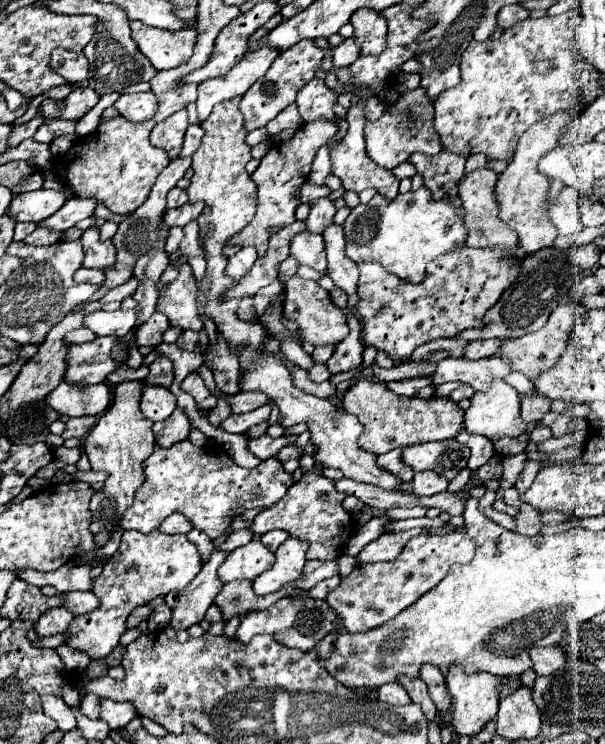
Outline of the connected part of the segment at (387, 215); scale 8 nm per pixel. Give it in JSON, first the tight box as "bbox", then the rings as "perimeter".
{"bbox":[343,187,467,283],"perimeter":[[[425,187],[405,195],[399,193],[395,199],[375,195],[367,205],[357,205],[351,209],[351,215],[343,223],[347,243],[345,255],[355,263],[381,263],[397,277],[409,283],[421,283],[425,279],[425,267],[429,261],[453,251],[455,245],[465,243],[467,229],[465,221],[457,215],[459,207],[459,199],[433,201]]]}

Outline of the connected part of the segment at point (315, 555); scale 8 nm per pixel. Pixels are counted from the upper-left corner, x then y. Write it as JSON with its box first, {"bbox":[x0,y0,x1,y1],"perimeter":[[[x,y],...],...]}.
{"bbox":[251,463,353,561],"perimeter":[[[315,463],[309,473],[305,473],[297,483],[289,487],[287,495],[281,501],[271,505],[269,509],[263,509],[253,519],[251,531],[263,535],[269,529],[285,529],[289,535],[303,535],[303,539],[311,541],[307,559],[331,561],[339,557],[343,543],[347,543],[347,539],[353,535],[353,519],[341,505],[347,495],[341,495],[341,491],[335,489],[335,481],[323,477],[321,471],[321,463]]]}

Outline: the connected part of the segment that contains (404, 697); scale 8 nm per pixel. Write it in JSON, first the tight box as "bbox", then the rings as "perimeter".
{"bbox":[377,683,411,705],"perimeter":[[[387,683],[387,685],[379,687],[377,693],[379,693],[379,699],[389,705],[407,705],[411,701],[407,691],[399,683]]]}

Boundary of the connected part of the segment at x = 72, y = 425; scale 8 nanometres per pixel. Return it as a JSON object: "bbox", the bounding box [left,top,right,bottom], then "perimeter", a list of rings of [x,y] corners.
{"bbox":[63,417,97,439],"perimeter":[[[73,417],[67,421],[67,429],[63,433],[63,439],[71,439],[71,437],[83,437],[85,433],[91,431],[91,427],[97,423],[97,417]]]}

